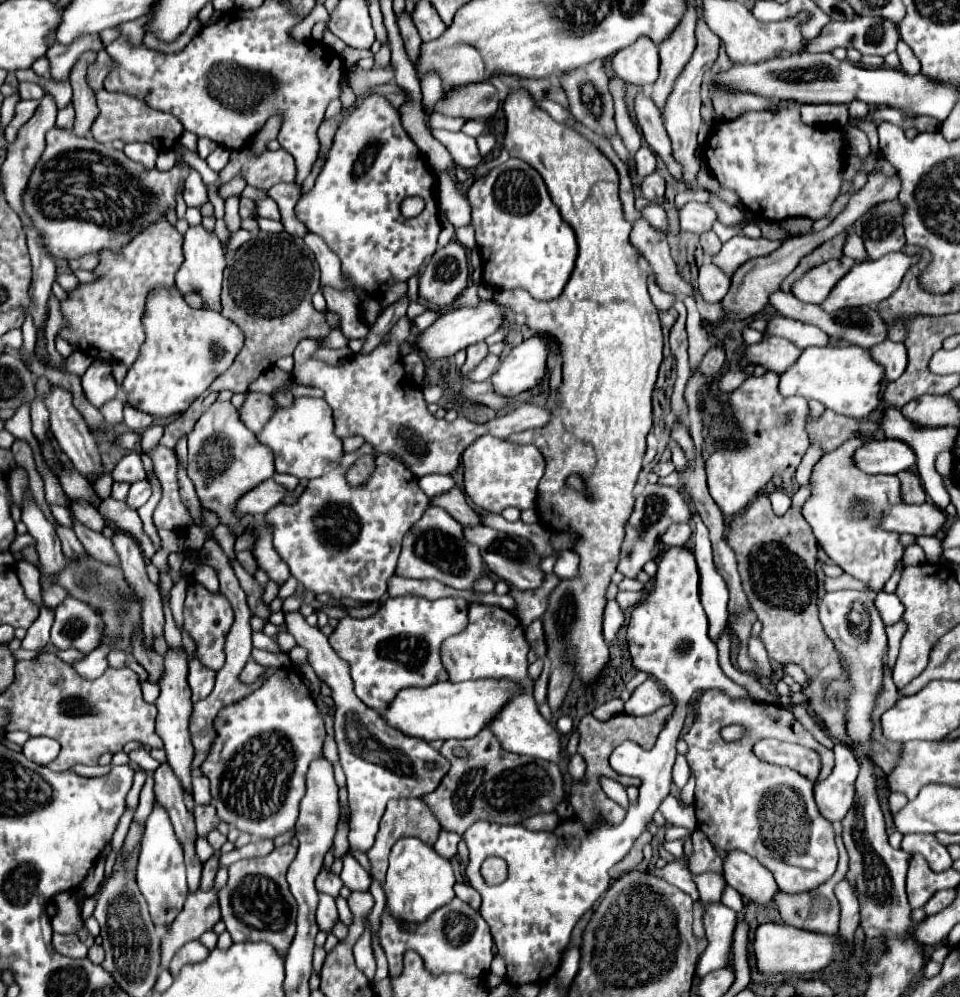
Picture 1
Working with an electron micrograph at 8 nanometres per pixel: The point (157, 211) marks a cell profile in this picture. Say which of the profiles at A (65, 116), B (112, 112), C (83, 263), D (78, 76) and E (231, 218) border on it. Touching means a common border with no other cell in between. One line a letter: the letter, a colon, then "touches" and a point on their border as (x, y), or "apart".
A: touches (63, 128)
B: touches (99, 141)
C: touches (83, 255)
D: touches (79, 135)
E: apart

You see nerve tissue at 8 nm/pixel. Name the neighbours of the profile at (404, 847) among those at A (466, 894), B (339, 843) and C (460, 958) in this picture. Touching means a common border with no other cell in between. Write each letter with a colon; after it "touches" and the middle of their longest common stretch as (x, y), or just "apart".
A: touches (454, 889)
B: apart
C: touches (417, 923)

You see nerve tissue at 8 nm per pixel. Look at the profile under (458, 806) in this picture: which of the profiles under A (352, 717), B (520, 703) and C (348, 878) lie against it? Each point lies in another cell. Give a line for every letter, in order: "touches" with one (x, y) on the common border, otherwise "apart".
A: touches (444, 775)
B: touches (518, 753)
C: apart

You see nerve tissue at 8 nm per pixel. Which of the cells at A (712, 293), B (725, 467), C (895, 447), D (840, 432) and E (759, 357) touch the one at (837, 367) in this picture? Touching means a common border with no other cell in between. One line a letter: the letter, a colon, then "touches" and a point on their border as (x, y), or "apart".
A: apart
B: touches (790, 395)
C: apart
D: touches (844, 415)
E: touches (794, 363)

